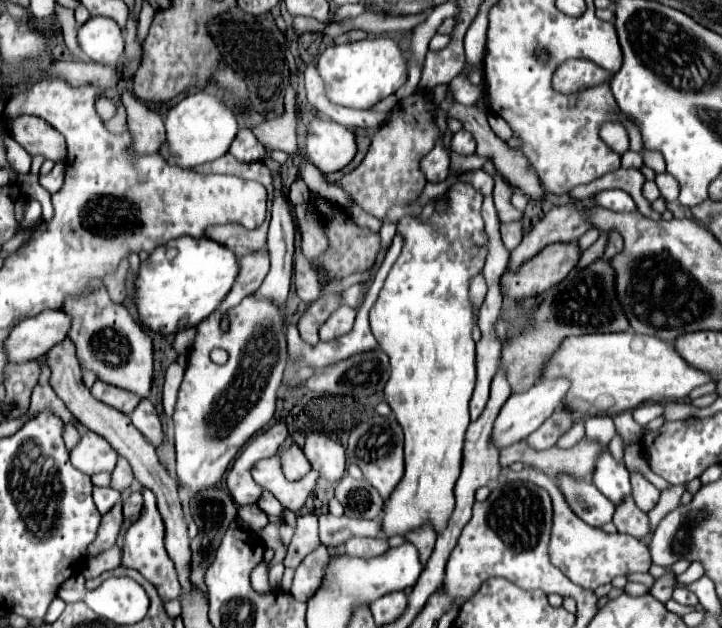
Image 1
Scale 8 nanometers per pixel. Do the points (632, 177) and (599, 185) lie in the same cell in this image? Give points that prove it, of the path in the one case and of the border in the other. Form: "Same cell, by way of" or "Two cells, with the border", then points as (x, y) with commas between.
Same cell, by way of (615, 184)

